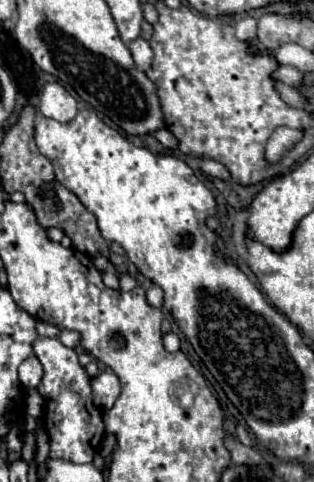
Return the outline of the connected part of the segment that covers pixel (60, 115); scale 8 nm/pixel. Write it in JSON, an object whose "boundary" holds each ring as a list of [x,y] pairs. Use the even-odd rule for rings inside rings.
{"boundary":[[[48,82],[44,86],[38,110],[40,114],[58,122],[70,122],[78,114],[78,102],[70,96],[70,92],[64,90],[64,86],[60,86],[58,82]]]}

